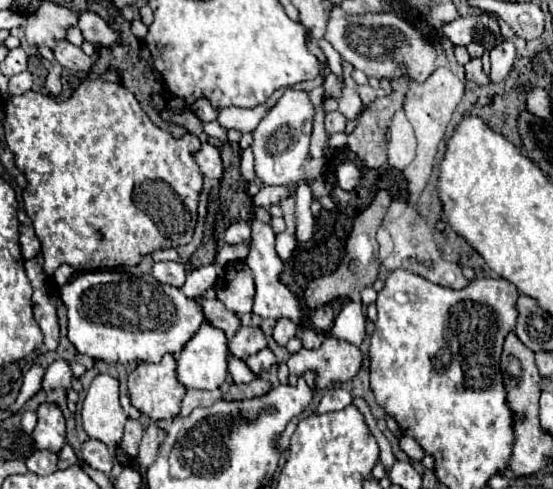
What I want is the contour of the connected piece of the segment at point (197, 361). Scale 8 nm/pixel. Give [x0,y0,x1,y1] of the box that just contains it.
[177,320,227,390]

